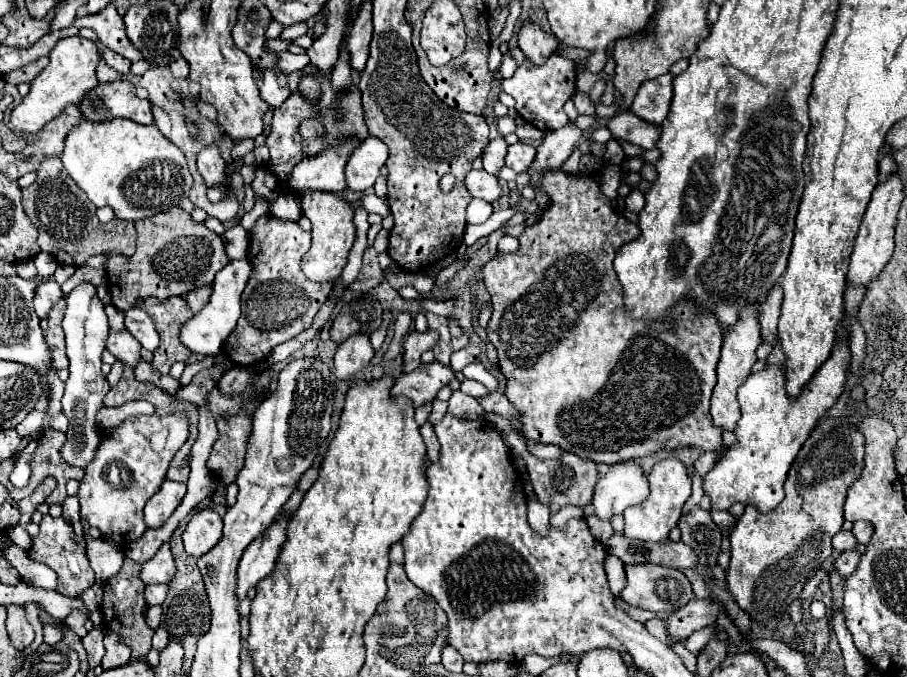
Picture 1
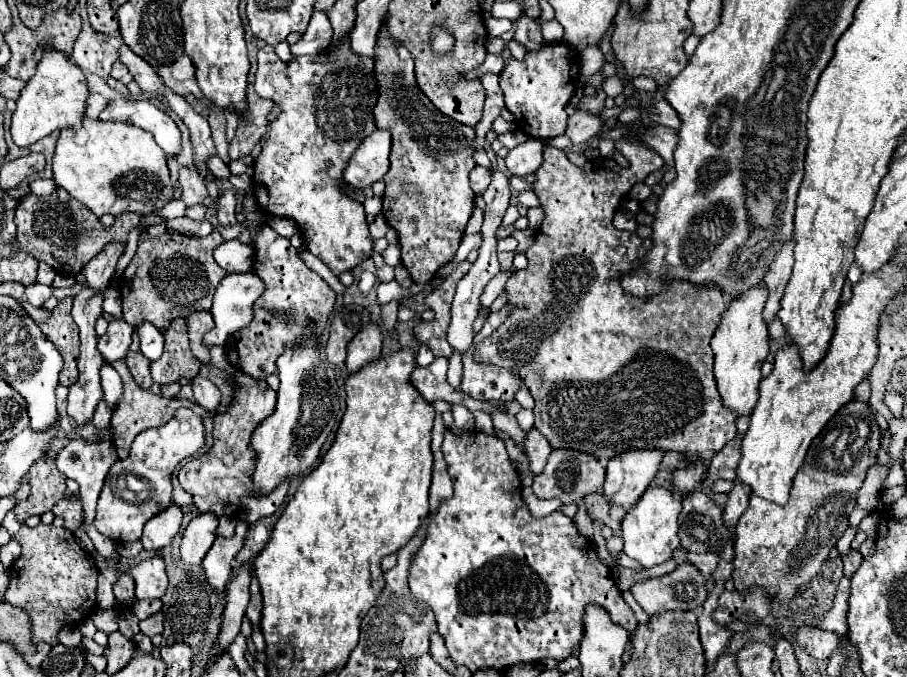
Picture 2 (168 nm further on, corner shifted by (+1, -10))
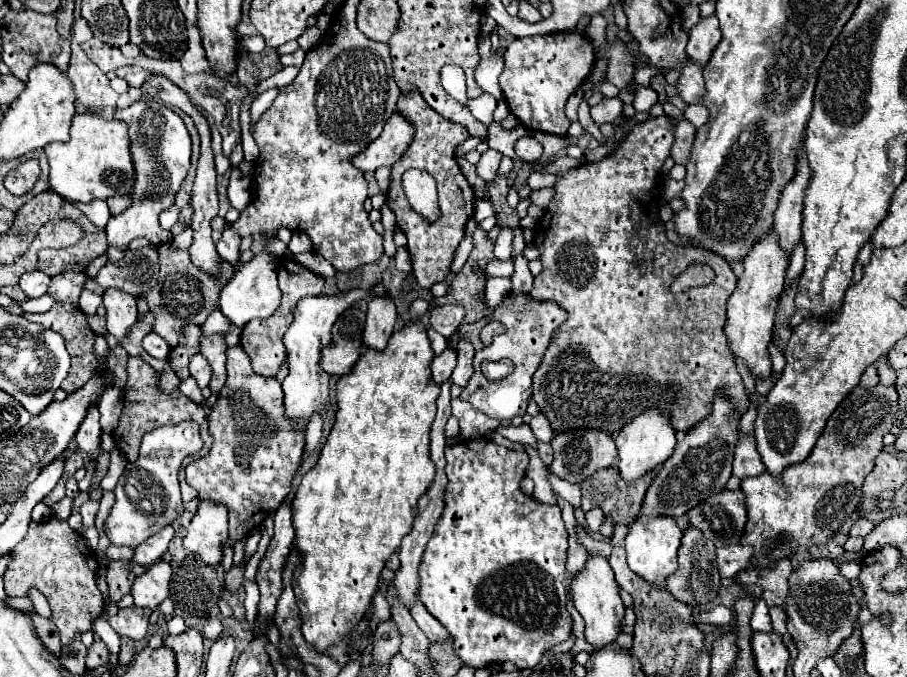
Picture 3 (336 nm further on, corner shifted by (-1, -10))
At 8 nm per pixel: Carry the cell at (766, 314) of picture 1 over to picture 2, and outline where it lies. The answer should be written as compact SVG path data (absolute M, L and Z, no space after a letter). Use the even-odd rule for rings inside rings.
M790 237L784 247L780 249L780 253L776 253L772 265L770 265L770 271L764 275L764 283L766 287L770 289L770 295L768 295L768 303L766 303L766 309L764 309L764 319L766 323L770 323L778 309L780 309L780 299L784 295L784 289L786 289L786 283L792 275L792 265L794 265L794 237Z

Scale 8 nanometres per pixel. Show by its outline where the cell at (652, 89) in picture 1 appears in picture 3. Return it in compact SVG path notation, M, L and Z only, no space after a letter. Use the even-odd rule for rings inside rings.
M686 105L684 119L690 121L694 127L700 127L702 123L706 123L706 109L702 109L702 105Z

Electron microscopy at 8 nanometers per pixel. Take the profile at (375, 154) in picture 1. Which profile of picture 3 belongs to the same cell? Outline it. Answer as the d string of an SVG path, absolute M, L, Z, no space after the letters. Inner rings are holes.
M394 113L386 121L384 133L374 139L362 153L352 157L352 165L362 173L376 171L378 167L392 167L402 157L412 137L414 129L408 125L408 121L400 113Z

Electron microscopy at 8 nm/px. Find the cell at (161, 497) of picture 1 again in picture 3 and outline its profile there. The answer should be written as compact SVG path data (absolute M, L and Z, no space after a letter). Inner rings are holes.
M166 525L162 531L154 533L154 537L148 537L142 545L136 547L132 563L148 567L148 565L160 561L162 555L168 551L168 543L172 541L172 537L174 537L174 529L172 529L172 525Z

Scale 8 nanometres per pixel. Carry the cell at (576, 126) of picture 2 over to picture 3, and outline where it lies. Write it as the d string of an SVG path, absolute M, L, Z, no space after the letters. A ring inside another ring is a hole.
M618 97L602 99L598 105L590 107L590 115L598 127L604 123L614 123L618 117L622 117L622 101Z

